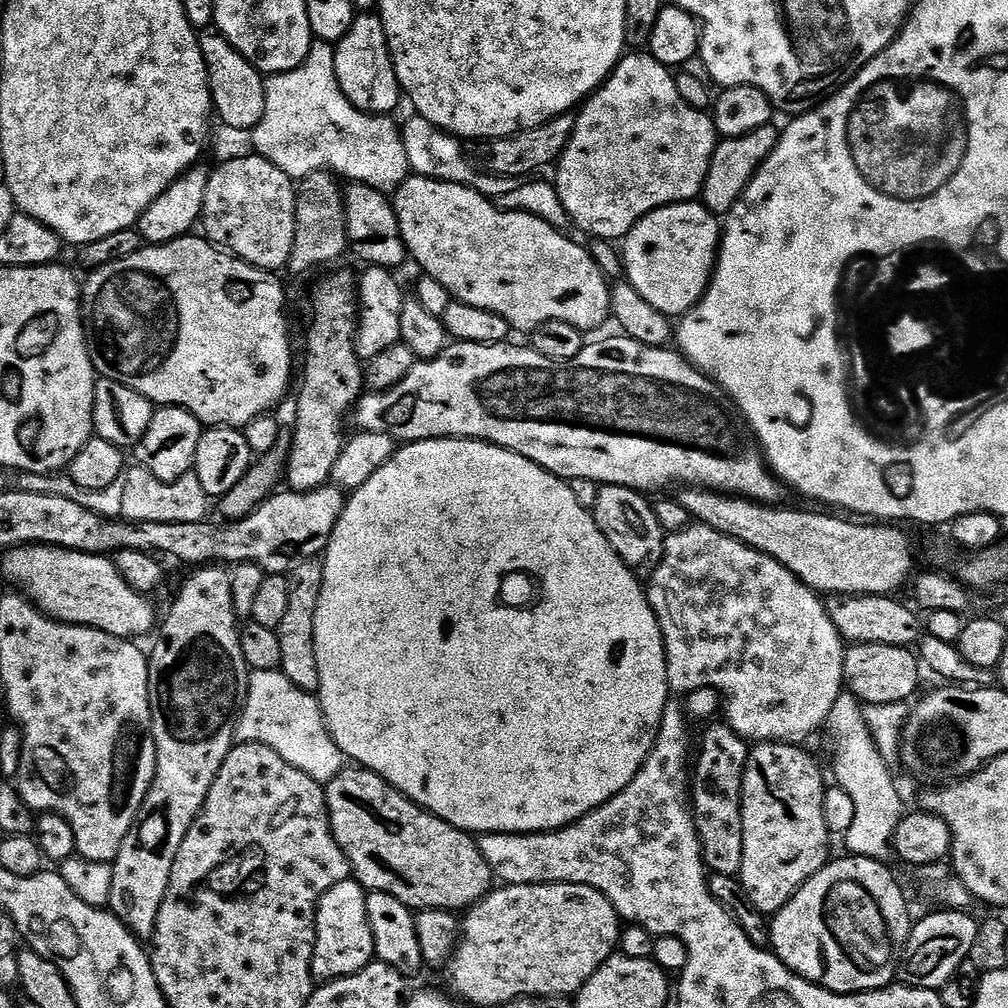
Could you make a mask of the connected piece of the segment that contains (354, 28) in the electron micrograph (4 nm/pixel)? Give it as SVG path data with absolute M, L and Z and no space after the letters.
M360 14L334 48L334 70L342 94L356 108L373 114L392 114L402 101L402 89L392 65L384 23L376 14Z

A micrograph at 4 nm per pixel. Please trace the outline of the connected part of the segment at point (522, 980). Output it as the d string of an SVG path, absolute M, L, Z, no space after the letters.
M504 884L503 886L496 886L493 887L492 891L488 893L487 896L484 896L481 898L481 900L476 901L475 904L471 905L467 909L466 915L468 917L465 918L465 920L462 920L462 932L464 928L464 945L461 946L460 949L456 952L456 957L451 960L450 963L447 965L448 968L448 980L450 983L452 983L451 991L455 993L457 997L463 998L465 1001L473 1000L476 1004L496 1004L499 1005L501 1002L505 1000L514 1000L518 996L527 996L529 998L553 998L552 996L566 996L570 992L572 994L579 993L580 988L586 981L589 980L590 977L592 977L595 972L600 969L603 964L605 964L608 959L614 955L614 953L617 951L616 943L620 940L620 924L622 925L622 917L619 912L616 911L616 907L608 901L607 896L602 895L596 888L591 888L590 886L586 886L585 884Z

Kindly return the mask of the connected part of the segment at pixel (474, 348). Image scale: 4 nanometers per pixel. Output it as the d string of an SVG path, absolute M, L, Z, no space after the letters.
M615 334L605 340L585 343L578 358L555 360L538 354L535 348L525 346L519 348L513 342L502 344L465 344L463 342L449 343L444 351L438 353L432 360L420 360L402 378L399 384L385 387L381 391L378 402L370 402L370 418L377 414L384 415L390 423L396 424L394 436L397 441L411 442L413 440L438 440L441 436L467 438L469 440L487 440L489 444L497 444L503 448L511 448L518 454L532 457L532 461L541 464L548 472L568 480L579 477L582 480L597 480L597 485L617 484L627 488L635 488L637 492L652 494L655 488L664 488L667 484L684 484L680 486L703 486L721 494L735 494L749 500L775 505L776 500L786 491L785 485L774 475L766 463L766 457L754 443L745 421L735 407L729 406L730 397L715 380L706 372L701 372L695 364L689 362L679 351L665 346L655 348L629 336Z

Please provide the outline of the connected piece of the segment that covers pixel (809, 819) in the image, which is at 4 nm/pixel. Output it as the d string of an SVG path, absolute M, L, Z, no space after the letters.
M765 740L763 742L756 742L751 745L748 754L748 765L744 771L744 801L742 802L742 866L740 867L740 875L738 880L743 884L745 889L750 894L750 898L758 909L765 914L775 914L784 908L786 901L789 901L791 896L788 892L796 892L797 889L810 879L813 873L824 867L829 861L828 856L828 839L830 833L826 826L826 818L822 814L822 798L824 797L824 790L826 781L824 781L824 772L820 769L820 764L808 752L803 752L800 748L795 748L797 745L792 742L785 742L782 740Z

